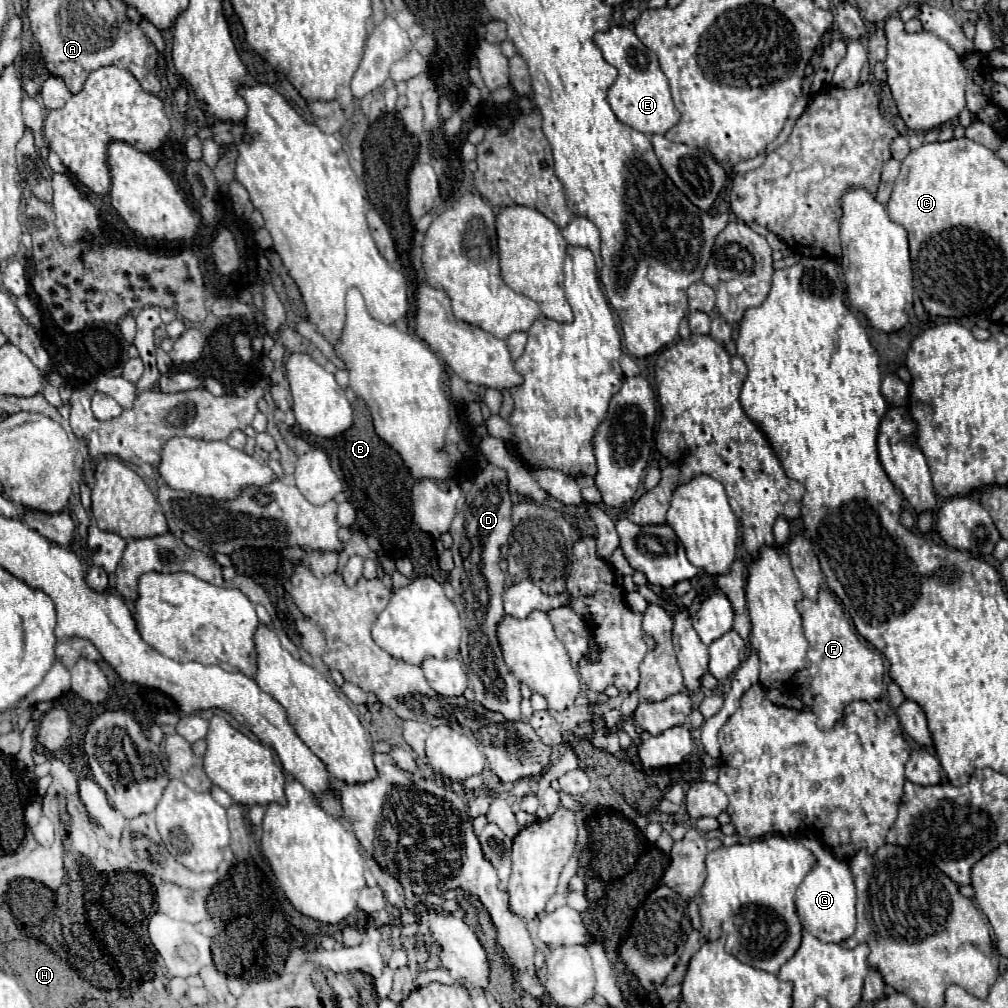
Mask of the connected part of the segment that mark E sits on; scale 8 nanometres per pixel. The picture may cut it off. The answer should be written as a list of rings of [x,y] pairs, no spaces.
[[[610,27],[606,33],[596,33],[594,43],[602,51],[606,63],[618,69],[618,79],[608,91],[608,103],[614,115],[646,135],[664,135],[674,127],[674,123],[678,123],[678,109],[672,103],[668,81],[658,65],[658,57],[634,35],[634,31],[626,27]]]

